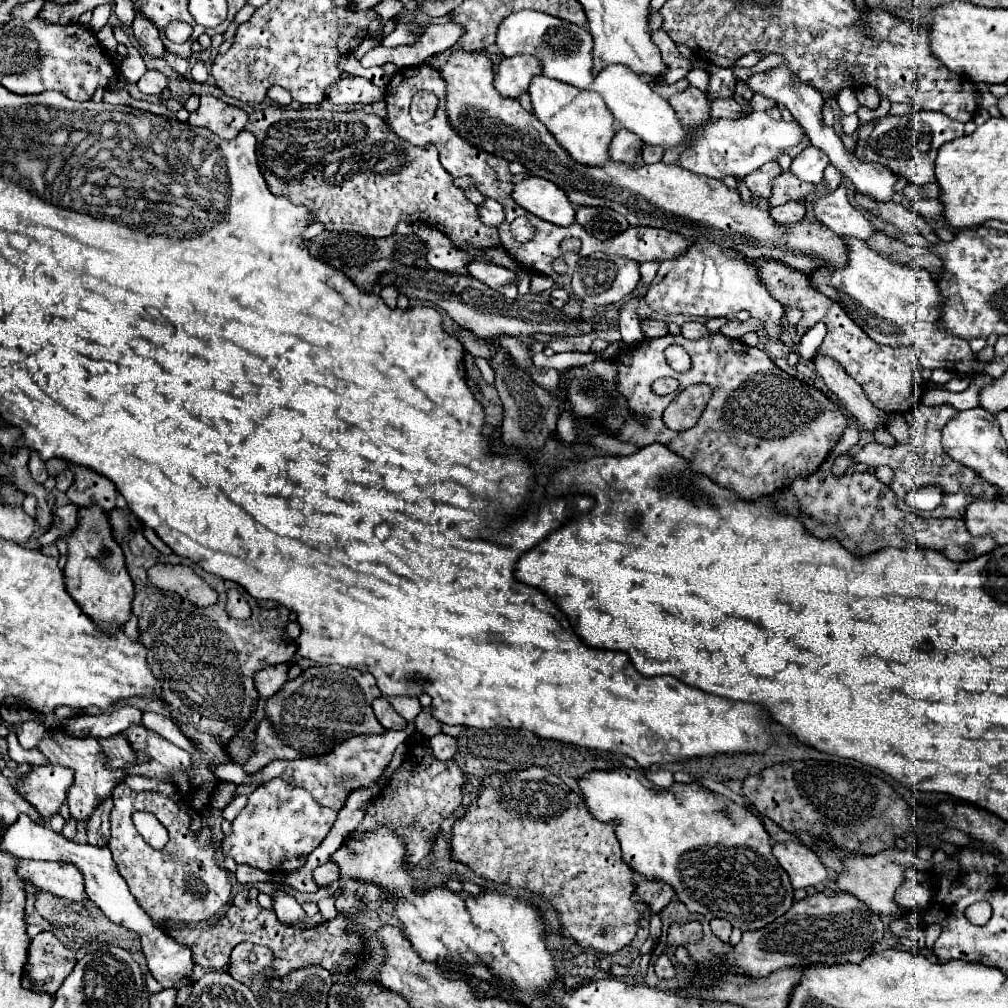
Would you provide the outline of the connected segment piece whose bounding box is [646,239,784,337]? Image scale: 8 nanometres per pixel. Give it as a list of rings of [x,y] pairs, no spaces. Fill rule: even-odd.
[[[696,239],[686,253],[682,253],[680,257],[674,257],[674,259],[666,259],[662,261],[660,269],[658,269],[658,275],[656,279],[652,281],[652,285],[648,287],[646,291],[646,301],[648,305],[662,313],[662,315],[668,315],[668,313],[682,313],[682,315],[704,315],[704,317],[722,317],[722,315],[736,315],[738,311],[746,309],[752,317],[758,317],[766,323],[766,331],[772,335],[772,337],[778,337],[780,335],[780,329],[778,329],[778,323],[784,315],[784,307],[772,299],[772,295],[768,293],[768,289],[764,287],[764,283],[758,279],[758,261],[760,259],[750,259],[746,255],[740,255],[740,251],[736,249],[730,249],[730,247],[722,247],[720,243],[716,241],[710,241],[710,239]]]

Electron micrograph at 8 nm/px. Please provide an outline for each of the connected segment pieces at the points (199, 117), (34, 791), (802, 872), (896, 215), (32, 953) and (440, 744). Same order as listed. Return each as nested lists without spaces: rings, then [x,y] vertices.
[[[202,95],[200,107],[194,113],[190,113],[188,123],[192,127],[208,127],[222,139],[232,139],[246,127],[248,113],[244,109],[224,103],[218,97]]]
[[[40,765],[26,773],[16,789],[40,813],[42,821],[48,821],[66,803],[72,775],[74,773],[62,765]]]
[[[794,841],[776,843],[772,853],[782,865],[782,869],[788,873],[794,889],[806,889],[810,885],[818,885],[828,879],[826,867],[818,859],[818,855],[810,851],[806,845]]]
[[[856,195],[856,201],[858,201],[858,205],[862,209],[874,213],[876,217],[882,217],[884,221],[892,223],[896,229],[924,235],[924,237],[928,237],[934,243],[938,241],[938,237],[934,235],[930,225],[918,213],[914,213],[912,209],[906,209],[900,203],[886,203],[886,205],[882,205],[882,203],[876,203],[872,199],[866,199],[866,195]]]
[[[42,931],[40,935],[36,935],[30,943],[30,949],[28,949],[28,965],[26,965],[26,975],[32,979],[32,987],[36,991],[44,991],[44,993],[50,993],[54,995],[62,981],[68,977],[68,973],[72,973],[76,965],[76,951],[66,947],[52,931]]]
[[[434,735],[430,739],[430,745],[432,745],[432,753],[438,757],[438,759],[452,759],[458,751],[458,739],[452,737],[452,735]]]

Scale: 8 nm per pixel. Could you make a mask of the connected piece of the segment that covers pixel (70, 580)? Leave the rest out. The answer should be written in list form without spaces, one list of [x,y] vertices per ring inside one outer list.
[[[78,507],[78,525],[66,537],[66,543],[68,561],[64,575],[68,593],[82,607],[82,611],[94,619],[98,627],[104,631],[114,631],[130,617],[134,585],[124,563],[124,551],[120,551],[120,545],[112,539],[110,513],[100,511],[100,507]]]

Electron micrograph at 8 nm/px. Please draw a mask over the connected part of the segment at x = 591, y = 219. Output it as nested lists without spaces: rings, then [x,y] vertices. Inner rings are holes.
[[[578,207],[576,223],[598,239],[612,239],[630,227],[622,213],[608,207]]]

